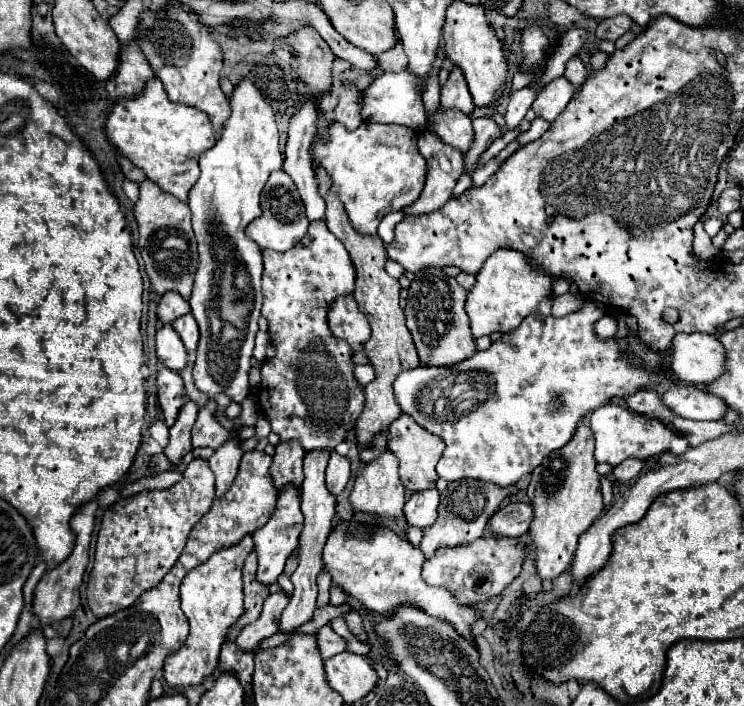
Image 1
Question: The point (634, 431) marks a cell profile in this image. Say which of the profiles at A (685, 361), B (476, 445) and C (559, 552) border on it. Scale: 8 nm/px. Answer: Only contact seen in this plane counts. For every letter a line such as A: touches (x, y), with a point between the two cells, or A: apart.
A: apart
B: touches (598, 407)
C: touches (593, 438)

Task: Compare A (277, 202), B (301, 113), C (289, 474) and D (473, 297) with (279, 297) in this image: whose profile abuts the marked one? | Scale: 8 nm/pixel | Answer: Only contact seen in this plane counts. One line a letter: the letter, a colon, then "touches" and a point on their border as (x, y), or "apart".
A: touches (291, 247)
B: touches (317, 220)
C: touches (298, 441)
D: apart

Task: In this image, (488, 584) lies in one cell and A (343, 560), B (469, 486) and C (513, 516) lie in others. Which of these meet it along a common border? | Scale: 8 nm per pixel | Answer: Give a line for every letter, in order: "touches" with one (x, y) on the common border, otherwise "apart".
A: touches (443, 586)
B: touches (455, 546)
C: touches (503, 536)

